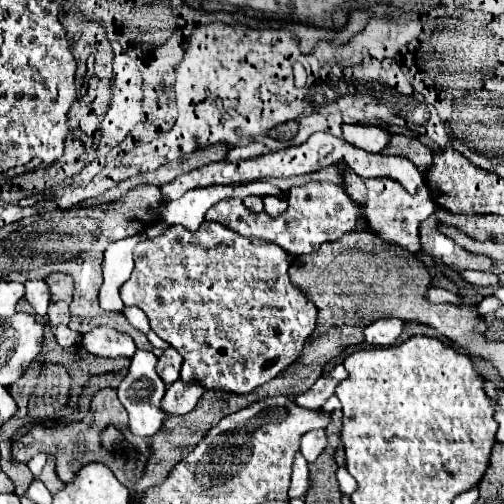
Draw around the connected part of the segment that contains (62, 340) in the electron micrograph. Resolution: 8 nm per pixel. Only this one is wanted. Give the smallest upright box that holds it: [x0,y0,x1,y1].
[52,326,82,348]

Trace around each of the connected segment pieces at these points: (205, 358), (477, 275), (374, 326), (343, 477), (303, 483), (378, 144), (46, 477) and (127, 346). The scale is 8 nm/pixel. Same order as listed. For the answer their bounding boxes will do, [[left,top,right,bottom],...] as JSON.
[[120,222,316,394],[460,272,500,286],[364,318,404,346],[336,467,358,495],[288,452,308,498],[342,124,388,152],[40,456,66,494],[82,326,136,358]]

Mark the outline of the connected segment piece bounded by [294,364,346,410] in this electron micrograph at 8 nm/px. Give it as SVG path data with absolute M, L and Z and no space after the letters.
M338 364L328 374L322 374L308 392L296 396L294 404L302 406L302 408L308 408L308 410L322 408L324 402L334 394L334 388L342 378L346 378L346 368L342 364Z

